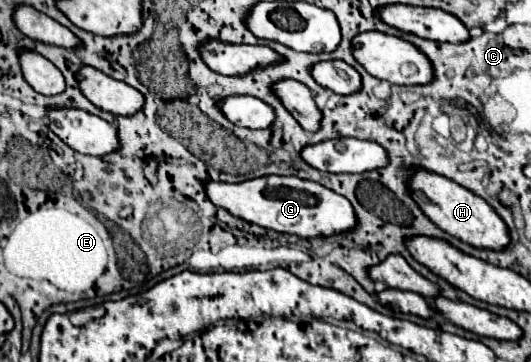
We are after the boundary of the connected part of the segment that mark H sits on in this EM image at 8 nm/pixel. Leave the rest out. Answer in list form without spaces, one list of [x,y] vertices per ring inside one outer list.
[[[414,168],[414,176],[410,180],[410,192],[424,214],[440,226],[444,232],[460,238],[462,242],[480,248],[480,250],[504,250],[510,244],[510,230],[506,222],[496,214],[496,210],[474,192],[462,188],[460,184],[452,182],[450,178],[438,176],[434,172],[426,172]]]

